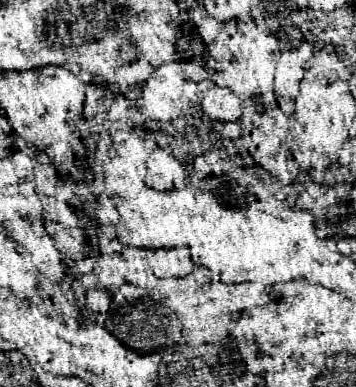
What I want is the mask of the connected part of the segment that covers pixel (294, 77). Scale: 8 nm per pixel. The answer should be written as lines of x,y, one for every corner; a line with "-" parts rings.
287,50
279,56
279,62
275,66
273,88
279,108
285,114
293,114
293,104
299,94
299,82
303,74
305,74
305,64
299,60
295,50

